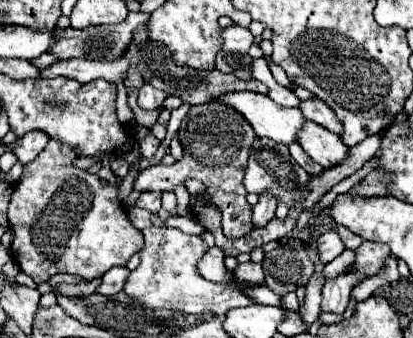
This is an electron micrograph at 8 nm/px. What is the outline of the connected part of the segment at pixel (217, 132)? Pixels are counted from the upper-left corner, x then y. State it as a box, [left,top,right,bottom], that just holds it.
[135,101,257,239]

